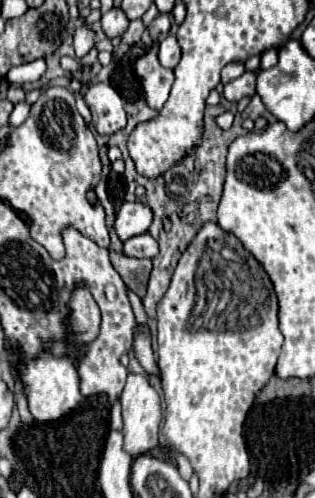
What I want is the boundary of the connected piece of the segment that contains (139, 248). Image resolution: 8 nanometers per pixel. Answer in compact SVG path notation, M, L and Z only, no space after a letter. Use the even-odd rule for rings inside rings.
M148 233L136 235L128 241L124 241L124 255L128 255L128 257L136 257L136 259L154 257L156 251L158 251L156 239L152 239L152 235L148 235Z

